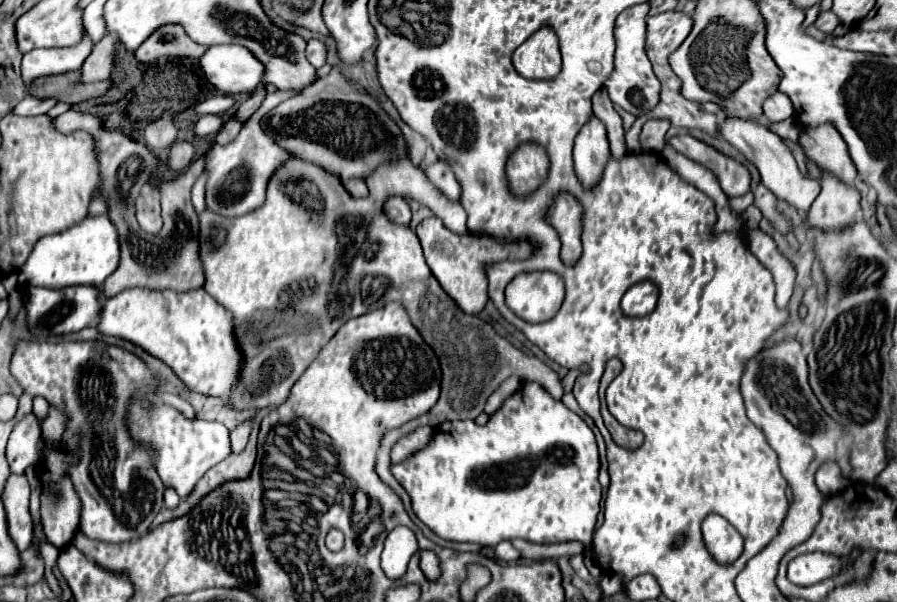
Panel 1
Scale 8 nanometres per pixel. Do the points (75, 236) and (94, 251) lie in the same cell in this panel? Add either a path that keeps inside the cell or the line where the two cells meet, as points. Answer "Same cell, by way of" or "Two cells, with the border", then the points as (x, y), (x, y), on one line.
Same cell, by way of (84, 247)

